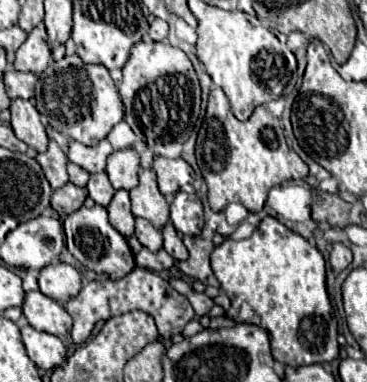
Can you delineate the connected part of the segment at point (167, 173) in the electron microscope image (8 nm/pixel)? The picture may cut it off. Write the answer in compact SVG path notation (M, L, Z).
M155 156L153 170L157 172L159 190L165 198L171 198L181 186L193 182L193 168L183 158Z

